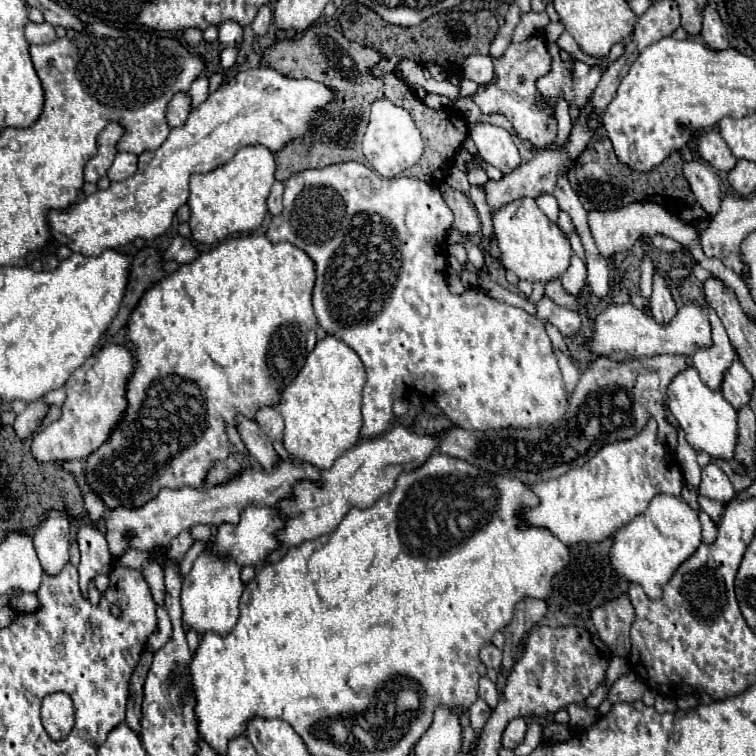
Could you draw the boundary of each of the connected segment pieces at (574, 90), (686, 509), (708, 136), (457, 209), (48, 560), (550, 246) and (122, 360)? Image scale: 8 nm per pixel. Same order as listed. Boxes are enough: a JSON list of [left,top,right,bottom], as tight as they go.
[[536,42,608,110],[610,494,702,598],[698,128,738,172],[442,184,480,234],[34,510,70,576],[492,198,572,282],[30,344,136,462]]

